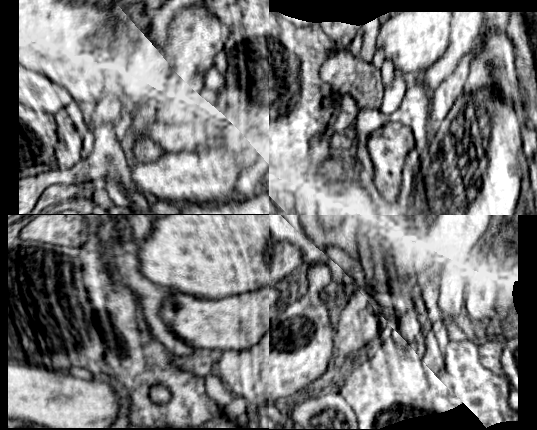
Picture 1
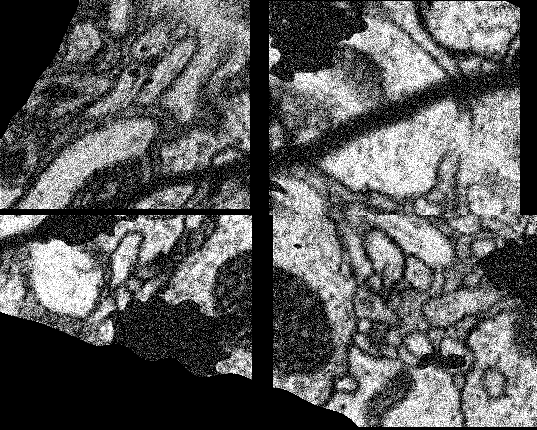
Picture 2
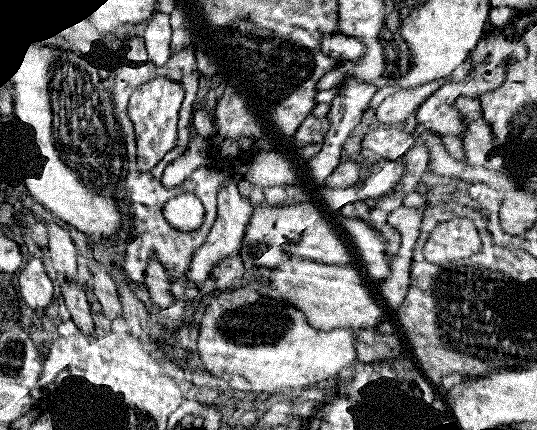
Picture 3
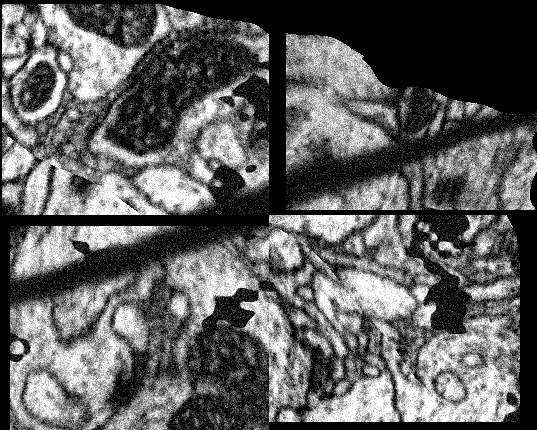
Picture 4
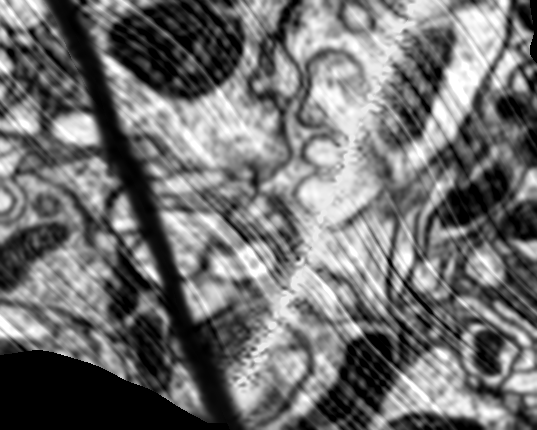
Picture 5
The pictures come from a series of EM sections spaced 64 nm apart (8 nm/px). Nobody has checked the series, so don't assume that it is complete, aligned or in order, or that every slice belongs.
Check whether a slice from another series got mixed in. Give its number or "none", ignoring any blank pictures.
none

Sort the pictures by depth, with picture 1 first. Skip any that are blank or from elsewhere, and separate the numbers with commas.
1, 3, 2, 5, 4

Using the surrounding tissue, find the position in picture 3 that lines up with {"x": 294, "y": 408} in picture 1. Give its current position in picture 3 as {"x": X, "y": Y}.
{"x": 228, "y": 405}

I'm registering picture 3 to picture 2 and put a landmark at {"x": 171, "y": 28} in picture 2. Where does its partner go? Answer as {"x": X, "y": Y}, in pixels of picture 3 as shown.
{"x": 82, "y": 305}

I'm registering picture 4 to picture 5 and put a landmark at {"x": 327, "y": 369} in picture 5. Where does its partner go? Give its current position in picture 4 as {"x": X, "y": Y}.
{"x": 186, "y": 126}

